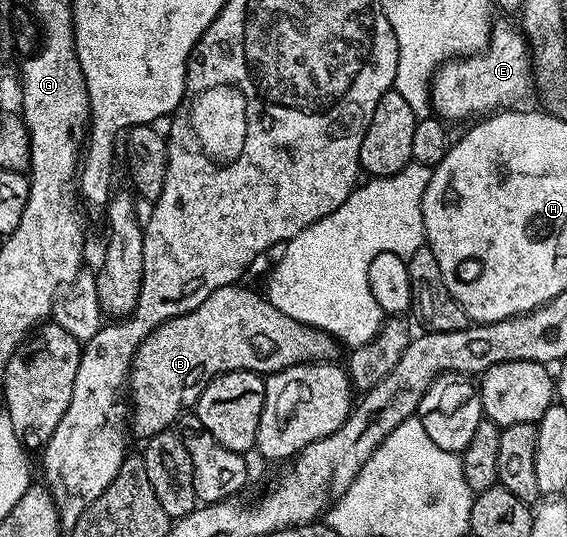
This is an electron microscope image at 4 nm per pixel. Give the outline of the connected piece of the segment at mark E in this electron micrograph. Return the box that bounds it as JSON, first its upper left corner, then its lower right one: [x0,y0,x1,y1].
[430,23,530,123]

